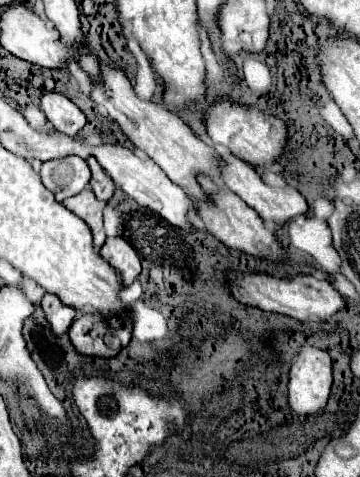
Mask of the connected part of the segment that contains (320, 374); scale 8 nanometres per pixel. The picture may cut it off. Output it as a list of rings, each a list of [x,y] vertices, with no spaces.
[[[302,345],[290,367],[290,407],[298,415],[320,411],[332,387],[330,355],[318,347]]]

